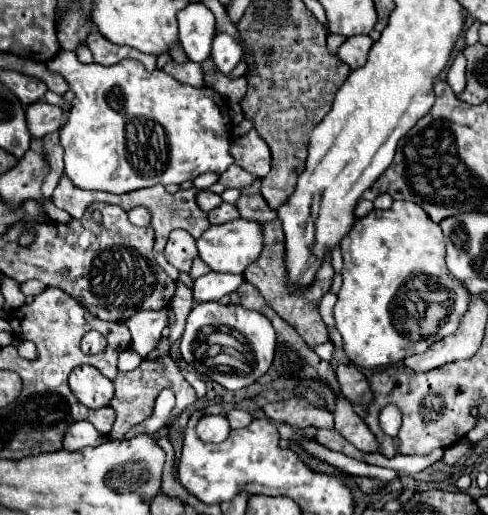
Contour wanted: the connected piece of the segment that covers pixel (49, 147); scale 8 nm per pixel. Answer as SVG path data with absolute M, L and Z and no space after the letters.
M58 131L56 133L50 133L42 139L42 149L40 153L44 155L44 159L48 159L48 177L44 177L44 185L42 185L42 197L44 199L50 199L60 177L62 177L62 169L64 169L64 161L62 161L62 155L64 155L64 149L60 145L60 137L58 137Z

